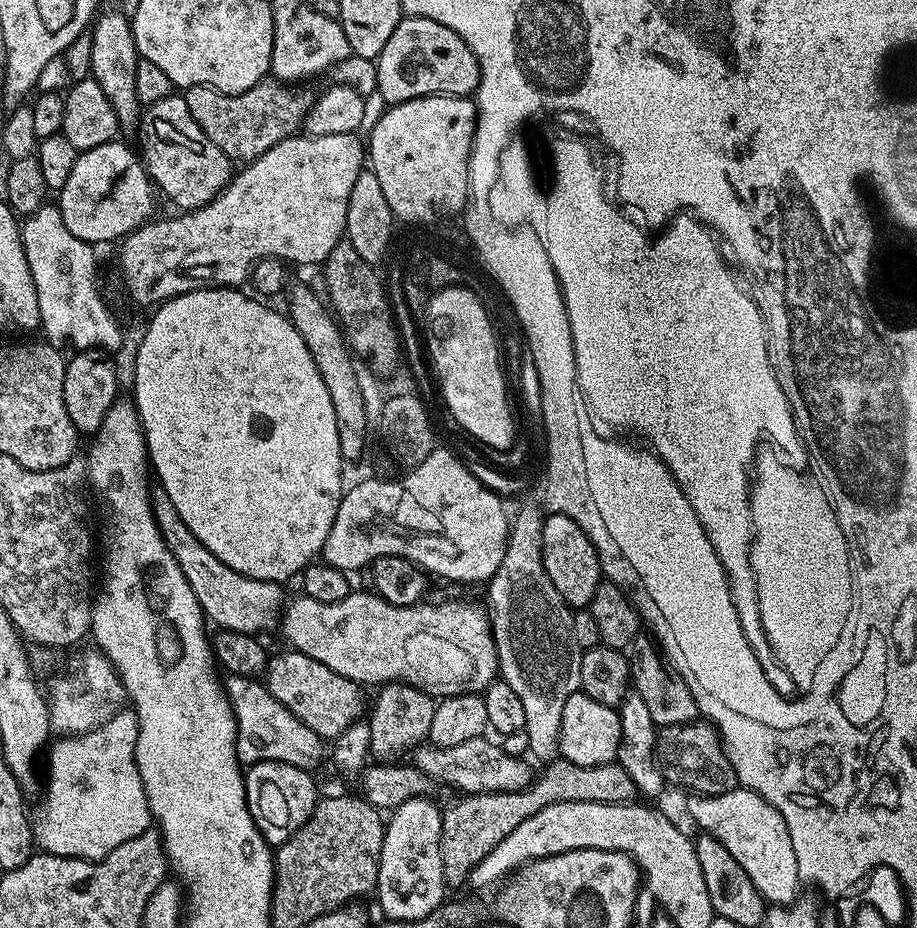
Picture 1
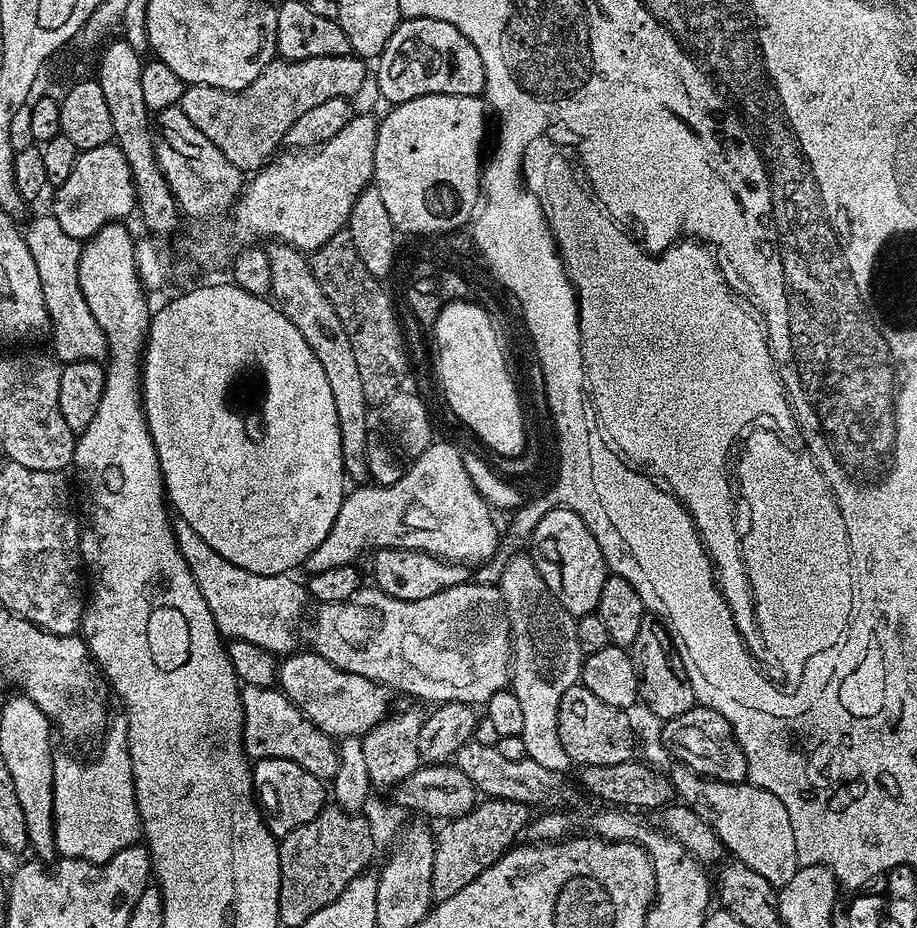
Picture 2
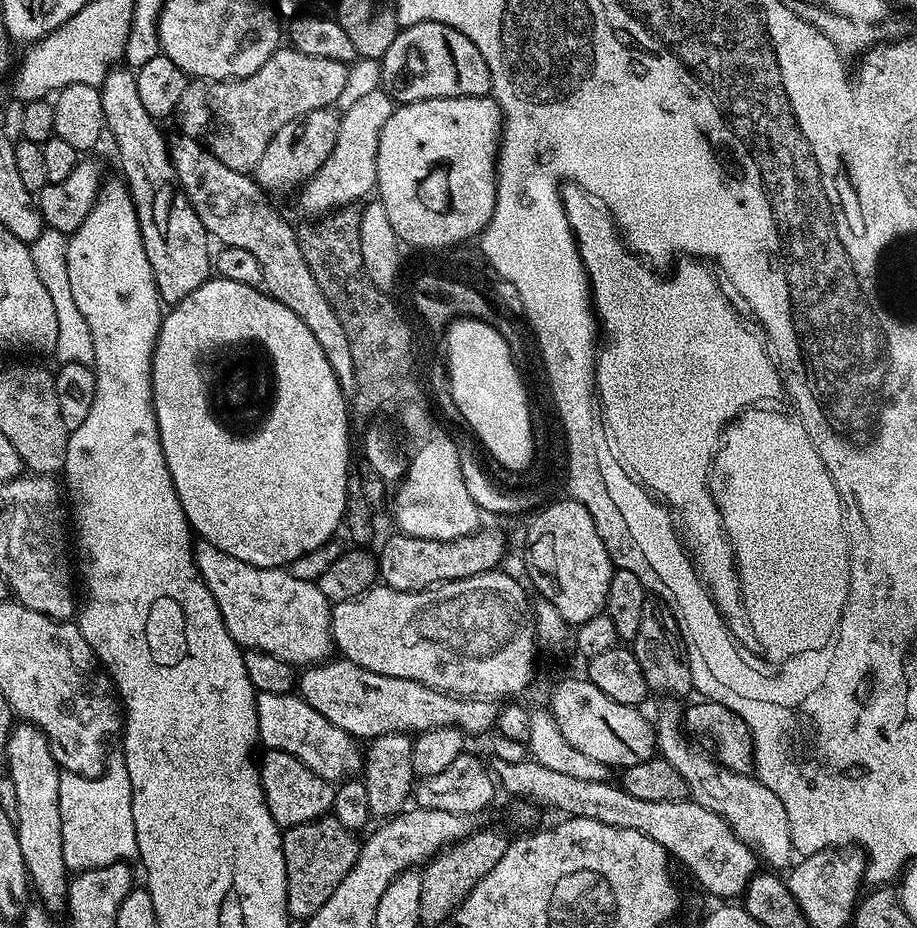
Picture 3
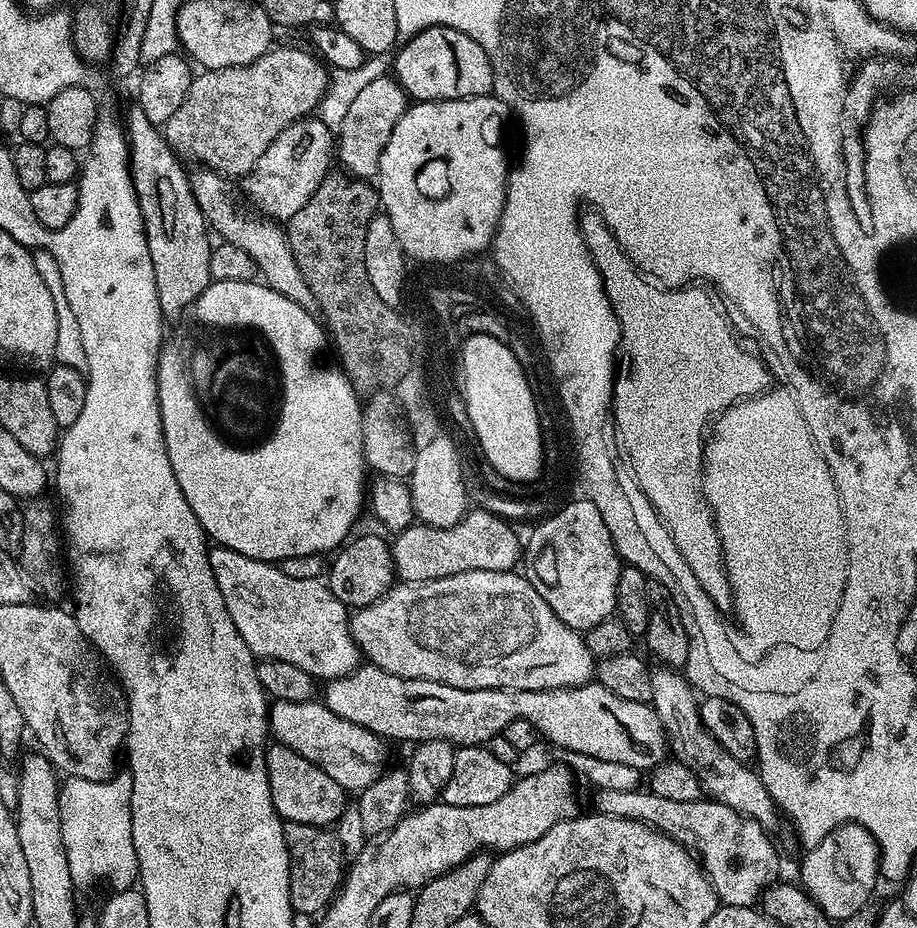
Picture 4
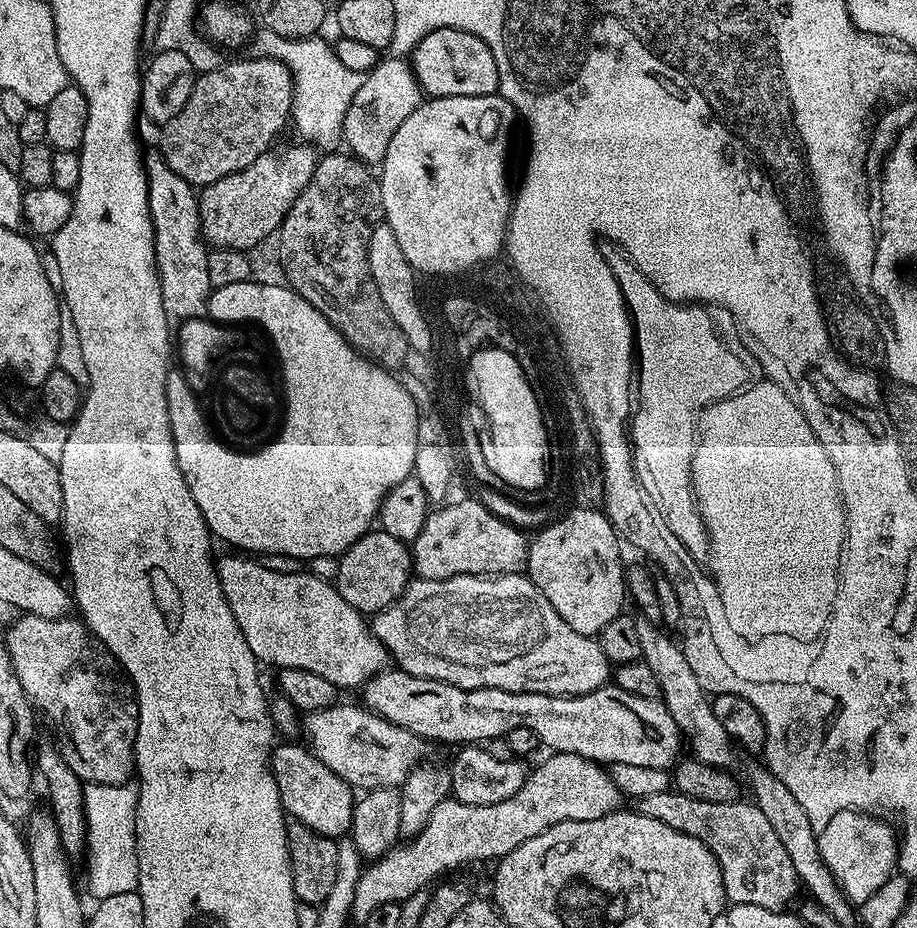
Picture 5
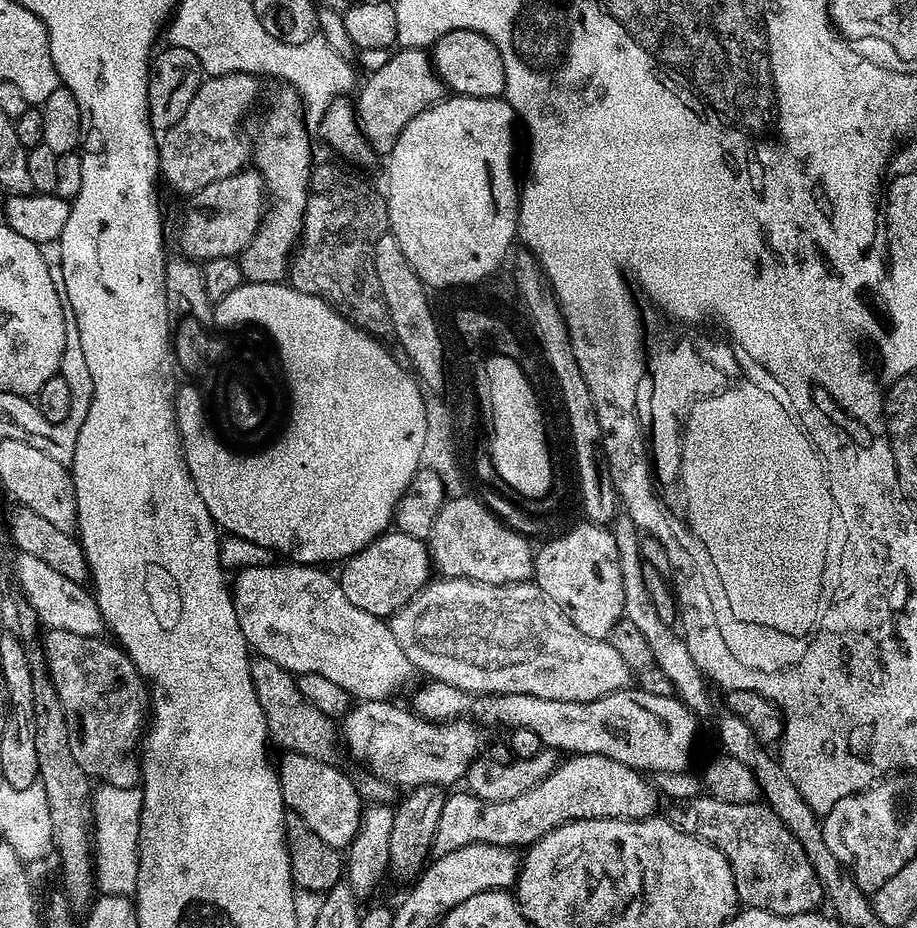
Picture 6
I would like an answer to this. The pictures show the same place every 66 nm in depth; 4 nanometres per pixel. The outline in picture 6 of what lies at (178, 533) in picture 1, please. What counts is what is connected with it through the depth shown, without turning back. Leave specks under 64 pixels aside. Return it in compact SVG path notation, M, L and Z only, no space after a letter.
M273 562L270 566L244 568L230 584L234 610L238 614L238 626L246 638L249 649L256 656L278 662L288 672L322 674L352 698L386 700L395 697L395 692L414 676L412 664L402 654L402 646L394 642L394 634L381 617L358 610L350 598L342 594L342 586L320 566L305 566L295 562Z

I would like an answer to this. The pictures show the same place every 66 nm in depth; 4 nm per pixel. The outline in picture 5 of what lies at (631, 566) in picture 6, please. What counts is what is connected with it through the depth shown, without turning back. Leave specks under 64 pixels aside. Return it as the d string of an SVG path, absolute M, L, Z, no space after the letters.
M642 618L636 620L638 626L638 642L640 643L640 655L654 670L654 678L658 678L660 687L660 700L670 710L670 718L680 728L680 735L686 741L691 755L702 764L709 764L711 768L731 769L736 756L732 753L734 749L726 730L722 730L722 722L714 718L712 701L710 696L690 670L690 665L684 657L684 651L676 640L670 640L663 632L663 627L655 628L648 620Z

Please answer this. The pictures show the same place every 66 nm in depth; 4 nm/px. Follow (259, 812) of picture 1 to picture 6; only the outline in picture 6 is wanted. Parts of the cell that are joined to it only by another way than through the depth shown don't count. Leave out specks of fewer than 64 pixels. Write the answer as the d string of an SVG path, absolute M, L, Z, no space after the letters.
M284 752L281 757L278 771L285 809L300 816L302 822L306 822L306 826L310 826L310 830L322 838L322 842L337 850L347 849L354 834L358 834L362 811L355 779L327 760L315 760L297 752Z

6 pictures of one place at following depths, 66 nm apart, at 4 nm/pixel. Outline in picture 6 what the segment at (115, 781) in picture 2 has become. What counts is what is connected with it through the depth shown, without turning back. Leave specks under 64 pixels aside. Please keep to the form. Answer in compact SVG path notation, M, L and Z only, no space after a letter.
M100 784L92 797L96 887L105 896L131 897L138 886L143 791Z

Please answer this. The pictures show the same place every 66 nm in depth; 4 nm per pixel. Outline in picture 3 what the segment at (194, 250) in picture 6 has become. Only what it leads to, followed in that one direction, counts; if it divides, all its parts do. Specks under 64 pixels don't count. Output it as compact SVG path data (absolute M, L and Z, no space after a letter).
M335 107L322 110L310 110L302 118L282 126L278 134L266 146L266 154L262 154L262 162L258 162L254 179L265 193L292 192L308 183L308 179L317 172L330 158L334 150L334 142L338 142L341 113Z

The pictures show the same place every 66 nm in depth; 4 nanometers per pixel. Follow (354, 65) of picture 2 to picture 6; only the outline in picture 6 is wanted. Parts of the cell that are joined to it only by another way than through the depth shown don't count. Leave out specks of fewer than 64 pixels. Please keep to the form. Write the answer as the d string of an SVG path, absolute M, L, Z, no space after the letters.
M234 72L209 76L201 83L198 94L194 94L190 106L186 106L186 114L159 137L163 183L168 183L174 191L181 192L181 197L187 198L202 190L202 186L232 176L247 165L244 163L249 163L250 140L244 137L240 123L260 96L259 82L255 75Z

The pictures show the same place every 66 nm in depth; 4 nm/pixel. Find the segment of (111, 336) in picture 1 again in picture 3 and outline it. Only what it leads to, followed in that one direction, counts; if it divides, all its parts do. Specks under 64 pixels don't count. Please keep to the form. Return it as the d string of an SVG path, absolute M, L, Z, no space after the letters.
M45 227L38 238L30 246L34 258L34 270L38 270L38 278L42 278L42 286L50 293L50 299L54 302L54 314L58 314L58 342L54 353L57 361L66 364L94 365L94 342L90 334L90 326L86 326L86 318L82 310L78 310L74 302L74 290L70 290L70 270L66 262L68 250L68 236L65 233Z

